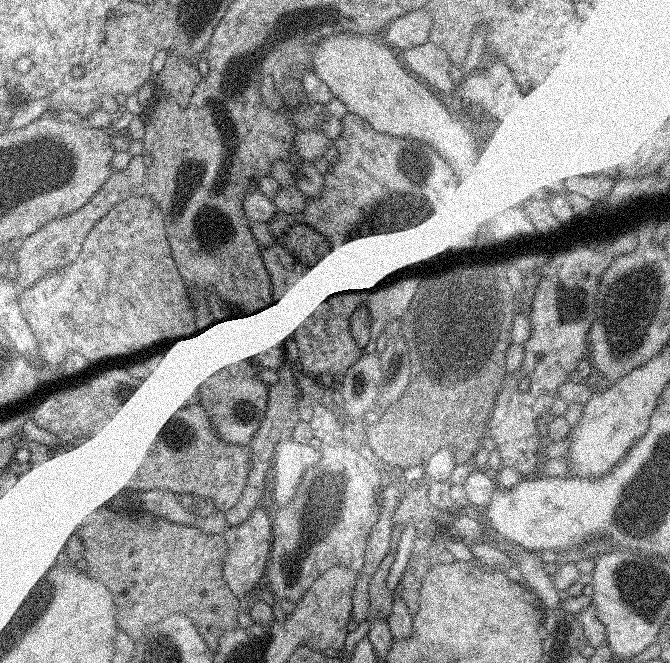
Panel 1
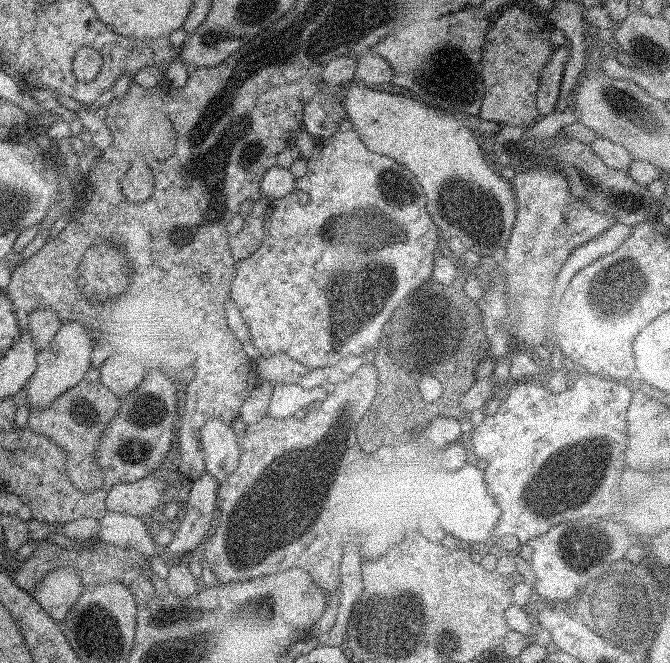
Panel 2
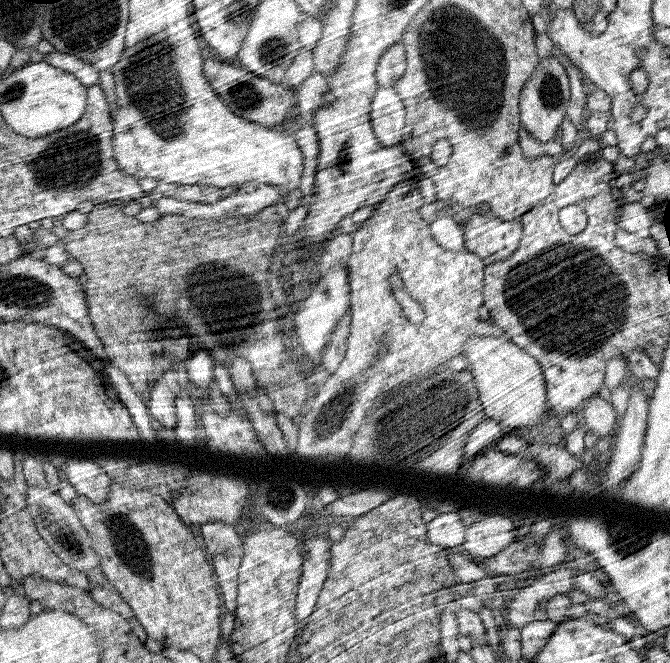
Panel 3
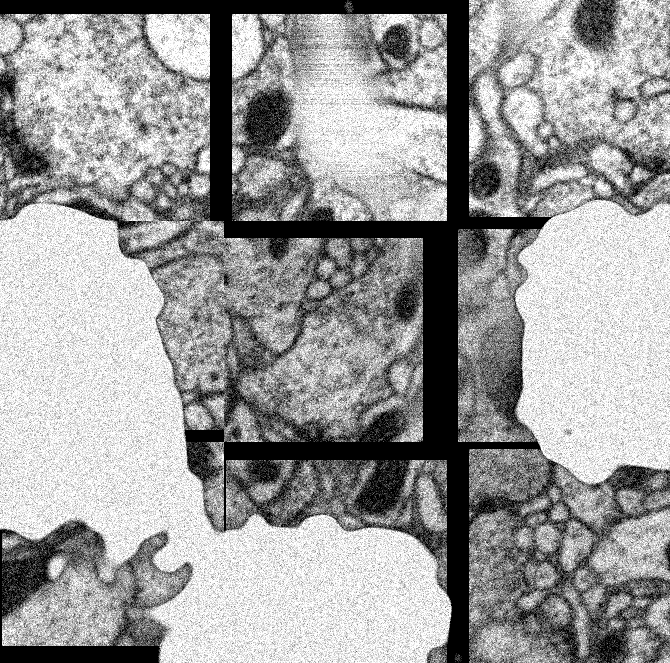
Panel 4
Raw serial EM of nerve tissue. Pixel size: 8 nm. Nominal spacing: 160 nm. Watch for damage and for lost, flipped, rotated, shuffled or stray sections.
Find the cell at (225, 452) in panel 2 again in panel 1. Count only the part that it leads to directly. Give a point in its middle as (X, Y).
(292, 460)

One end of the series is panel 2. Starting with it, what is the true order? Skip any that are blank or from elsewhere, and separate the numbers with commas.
2, 1, 4, 3

